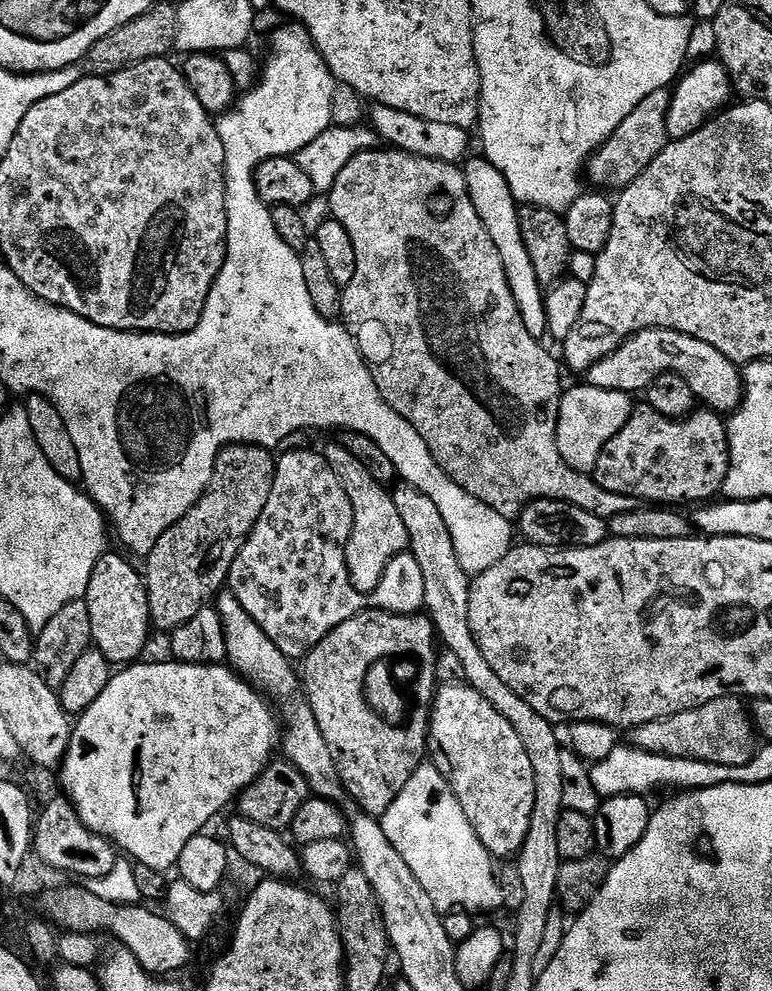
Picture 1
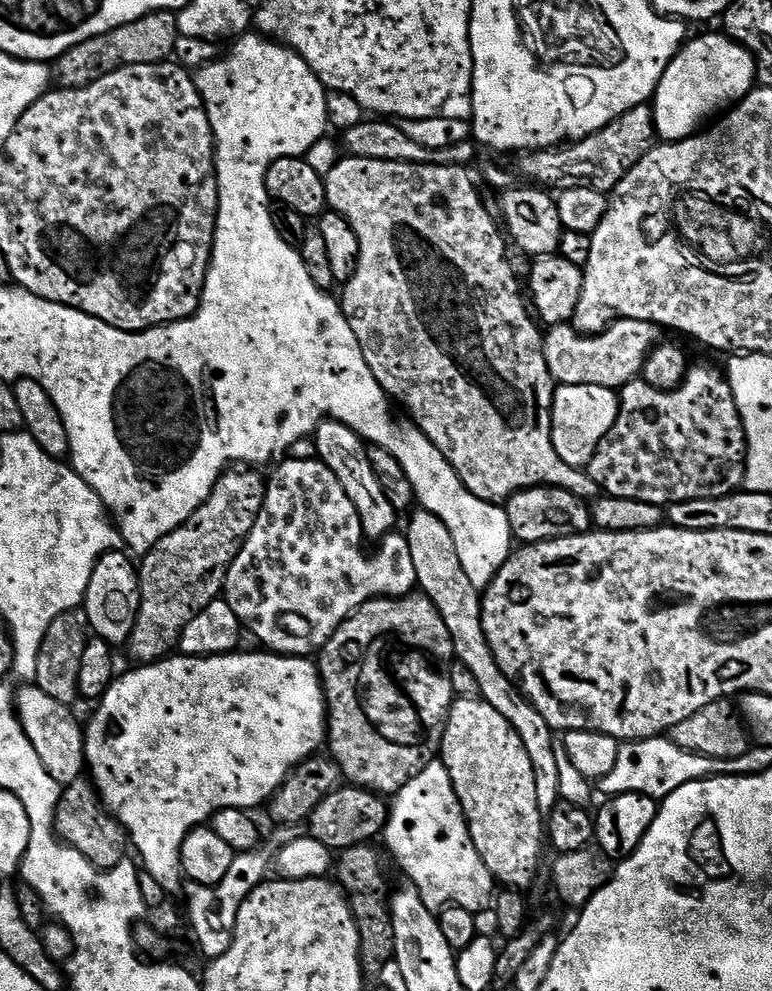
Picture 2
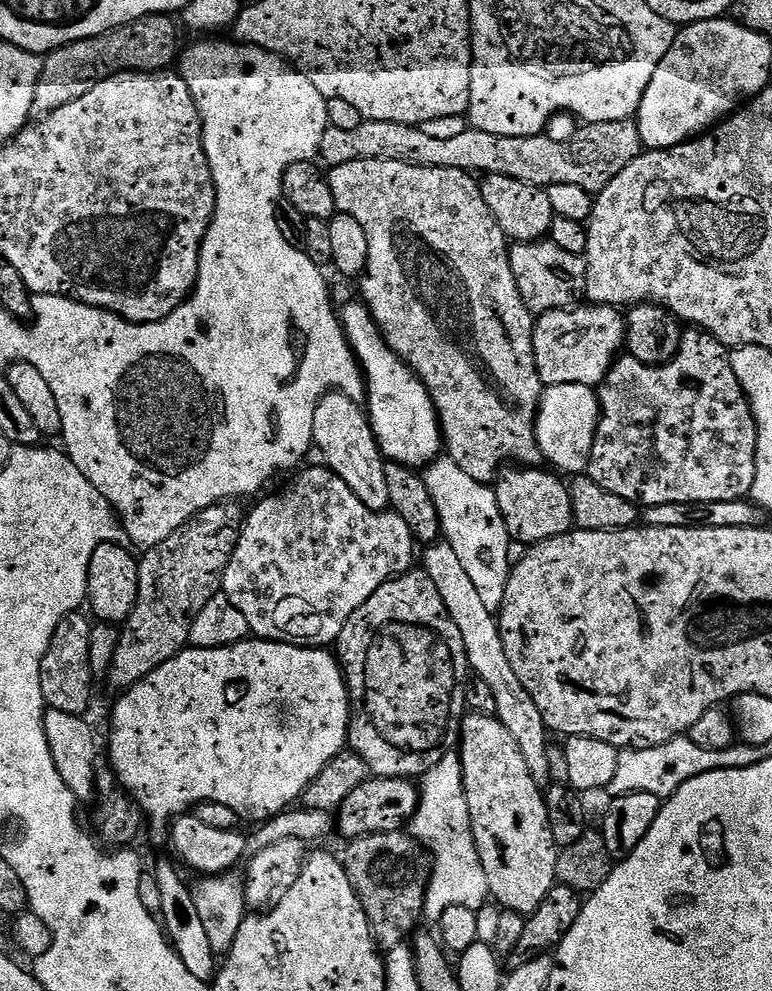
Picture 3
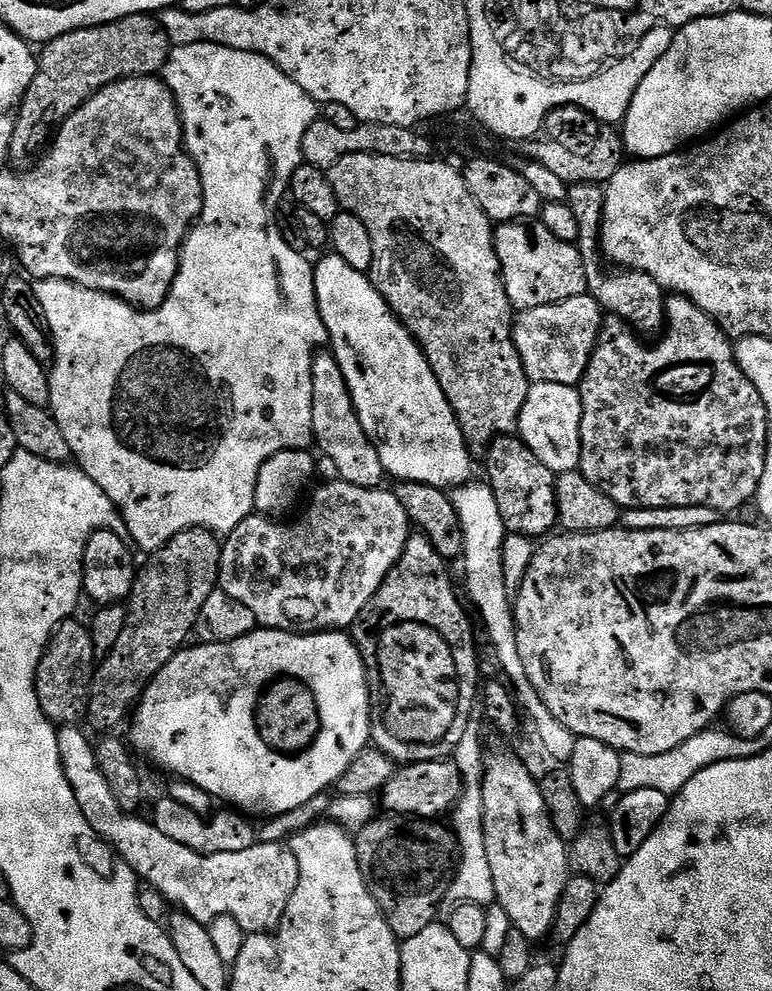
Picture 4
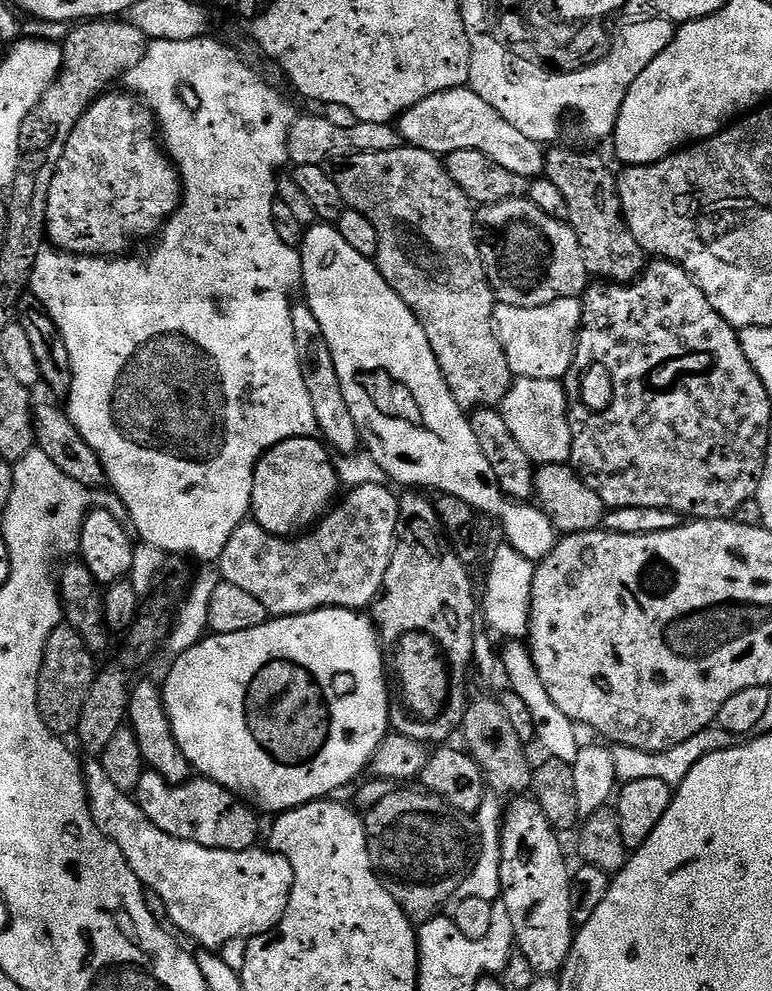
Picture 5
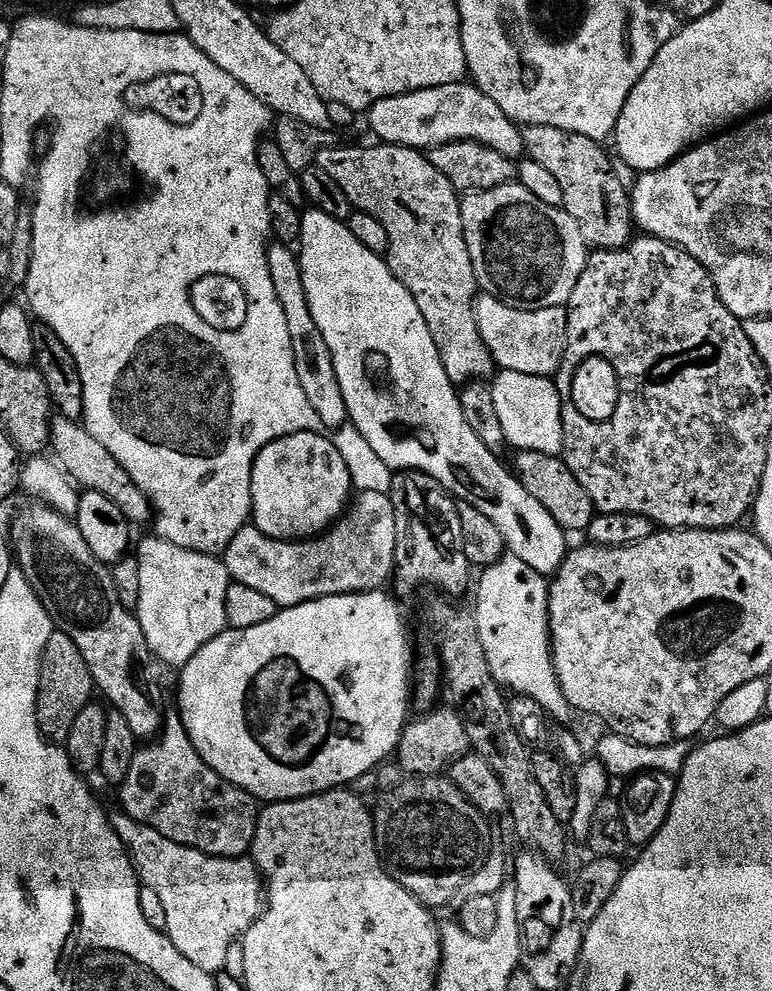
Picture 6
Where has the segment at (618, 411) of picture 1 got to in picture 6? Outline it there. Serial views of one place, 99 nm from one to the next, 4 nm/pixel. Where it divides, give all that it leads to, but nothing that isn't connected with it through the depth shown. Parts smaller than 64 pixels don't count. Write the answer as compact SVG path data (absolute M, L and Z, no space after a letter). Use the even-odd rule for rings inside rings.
M501 371L491 381L491 385L494 407L498 409L498 422L502 422L504 439L511 447L513 444L513 449L522 452L538 450L551 456L560 456L563 453L562 402L560 392L549 377Z

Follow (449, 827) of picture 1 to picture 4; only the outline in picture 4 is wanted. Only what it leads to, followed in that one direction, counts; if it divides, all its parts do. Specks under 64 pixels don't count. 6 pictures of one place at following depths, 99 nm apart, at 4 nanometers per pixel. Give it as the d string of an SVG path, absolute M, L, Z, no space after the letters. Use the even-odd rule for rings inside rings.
M465 742L456 747L454 763L462 777L460 799L456 801L456 807L450 813L450 827L458 845L458 863L456 865L456 875L452 878L452 884L448 887L448 893L444 895L443 907L450 910L456 904L482 904L492 906L496 904L496 891L494 890L494 874L490 874L490 858L486 858L486 834L484 833L482 786L480 785L482 779L482 760L481 757L476 757L475 746L471 742Z

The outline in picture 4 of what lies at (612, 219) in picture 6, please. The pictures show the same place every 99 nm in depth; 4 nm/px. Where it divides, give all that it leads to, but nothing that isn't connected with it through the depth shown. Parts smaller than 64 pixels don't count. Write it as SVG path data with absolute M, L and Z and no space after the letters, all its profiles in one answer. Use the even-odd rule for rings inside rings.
M598 184L571 185L566 203L570 206L570 210L574 210L574 218L578 218L580 235L578 247L584 259L588 283L587 295L593 296L605 313L622 318L628 323L629 328L635 330L641 337L652 338L663 333L668 319L668 306L665 289L660 287L660 283L645 272L631 270L607 272L604 269L606 260L598 243L604 218L604 188Z

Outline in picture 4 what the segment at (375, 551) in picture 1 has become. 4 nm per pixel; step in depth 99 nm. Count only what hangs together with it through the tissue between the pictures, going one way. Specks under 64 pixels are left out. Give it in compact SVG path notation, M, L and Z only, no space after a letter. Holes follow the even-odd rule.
M328 350L317 351L312 357L312 434L315 447L320 447L319 451L332 458L334 465L338 466L339 479L363 488L378 488L385 483L382 458L378 458L378 450L370 442L366 430L362 430L362 422L358 422L358 414L354 410L354 398L350 398L350 390L342 374L342 366L338 366L335 356Z

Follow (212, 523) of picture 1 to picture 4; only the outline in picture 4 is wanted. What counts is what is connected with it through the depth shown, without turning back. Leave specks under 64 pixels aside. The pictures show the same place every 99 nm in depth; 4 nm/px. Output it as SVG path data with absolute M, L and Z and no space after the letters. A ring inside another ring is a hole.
M188 528L151 553L145 564L143 561L126 601L128 617L122 635L114 650L107 652L96 665L87 715L94 727L116 730L124 719L127 721L144 689L166 662L189 643L188 635L193 635L206 598L217 591L221 558L222 540L217 533L209 528Z

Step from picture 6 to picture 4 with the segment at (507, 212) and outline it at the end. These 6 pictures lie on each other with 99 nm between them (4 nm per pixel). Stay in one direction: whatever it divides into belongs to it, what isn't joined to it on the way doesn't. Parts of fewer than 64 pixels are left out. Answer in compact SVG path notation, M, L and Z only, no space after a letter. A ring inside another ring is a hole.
M511 222L495 229L500 277L517 313L550 306L566 298L578 298L588 291L584 259L576 244L562 242L539 222Z

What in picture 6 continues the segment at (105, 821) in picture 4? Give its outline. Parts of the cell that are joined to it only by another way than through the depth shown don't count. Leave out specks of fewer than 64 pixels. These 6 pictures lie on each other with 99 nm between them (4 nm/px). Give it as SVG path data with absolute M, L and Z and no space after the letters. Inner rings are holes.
M123 814L113 815L111 822L136 867L141 885L158 893L166 909L164 932L178 946L178 954L190 958L198 970L223 973L226 950L260 919L266 907L266 880L261 869L248 858L227 860L170 842L158 830Z

